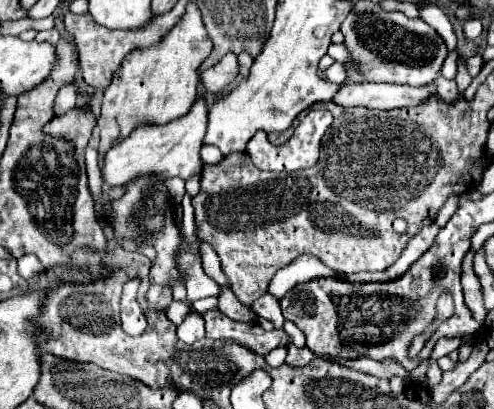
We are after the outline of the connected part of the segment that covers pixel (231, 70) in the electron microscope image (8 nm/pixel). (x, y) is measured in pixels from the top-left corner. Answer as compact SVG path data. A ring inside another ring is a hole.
M232 51L226 53L214 67L202 71L200 79L202 79L204 87L210 93L220 93L224 89L234 87L236 79L238 79L238 61L236 61L236 55Z

